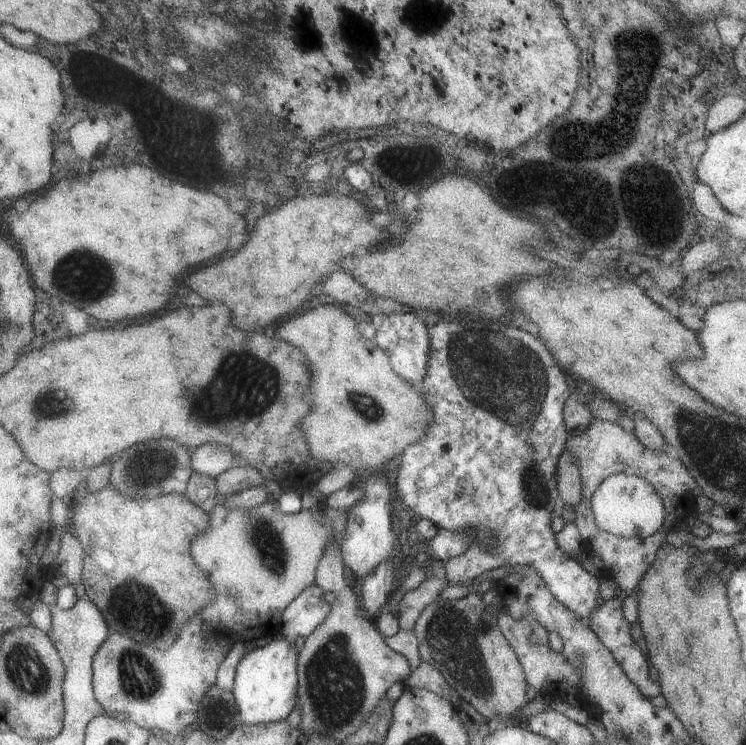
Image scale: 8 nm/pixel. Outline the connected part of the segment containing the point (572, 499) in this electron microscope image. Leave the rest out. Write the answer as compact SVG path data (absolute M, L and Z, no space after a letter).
M566 450L559 456L556 467L556 490L563 505L575 508L581 499L580 477L574 457Z

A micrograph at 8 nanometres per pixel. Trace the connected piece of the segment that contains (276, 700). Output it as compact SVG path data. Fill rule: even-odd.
M281 632L263 648L256 647L244 654L237 664L231 690L242 723L254 726L280 722L287 718L298 700L297 658L292 640L283 637Z

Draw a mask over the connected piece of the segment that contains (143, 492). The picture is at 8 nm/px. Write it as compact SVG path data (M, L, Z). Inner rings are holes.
M150 439L129 446L112 460L110 482L125 497L154 498L161 493L184 495L187 480L192 474L190 450L172 439Z

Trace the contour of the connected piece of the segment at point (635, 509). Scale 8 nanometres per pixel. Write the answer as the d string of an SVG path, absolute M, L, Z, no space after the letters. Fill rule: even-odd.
M614 473L606 476L590 497L590 510L595 526L617 537L650 536L664 520L664 507L659 496L640 474Z

